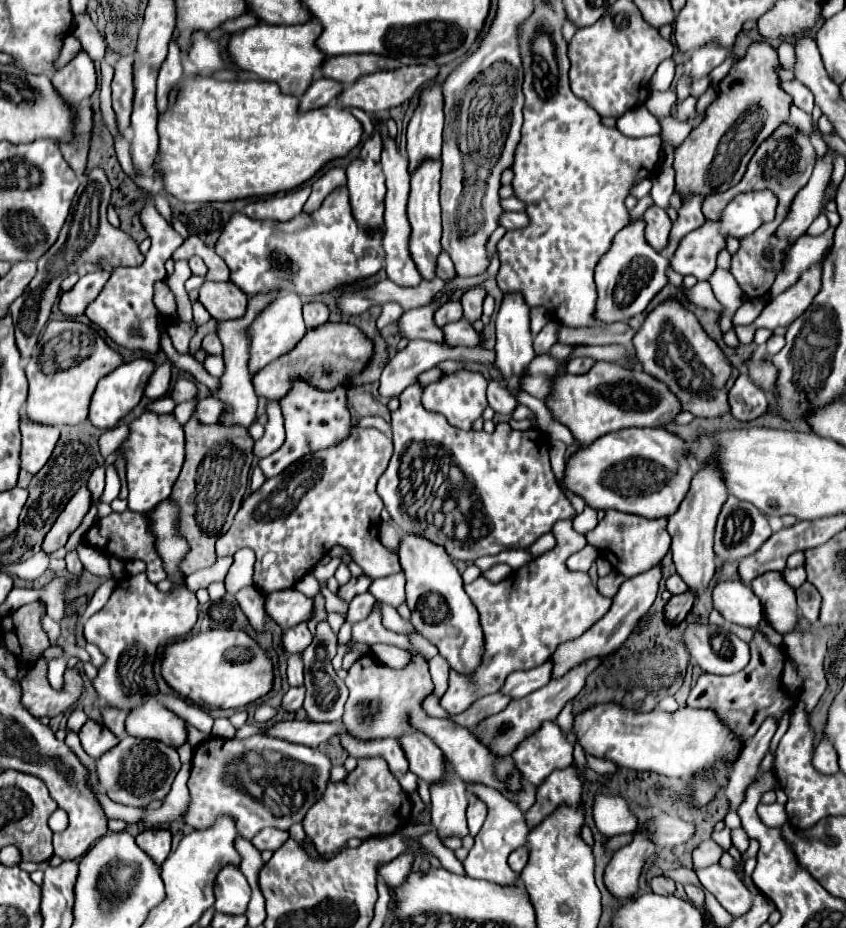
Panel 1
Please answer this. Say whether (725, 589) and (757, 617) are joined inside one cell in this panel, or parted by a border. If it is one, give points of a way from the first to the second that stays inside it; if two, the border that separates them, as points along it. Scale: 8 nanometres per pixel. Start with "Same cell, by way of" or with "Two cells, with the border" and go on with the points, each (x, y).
Same cell, by way of (742, 602)

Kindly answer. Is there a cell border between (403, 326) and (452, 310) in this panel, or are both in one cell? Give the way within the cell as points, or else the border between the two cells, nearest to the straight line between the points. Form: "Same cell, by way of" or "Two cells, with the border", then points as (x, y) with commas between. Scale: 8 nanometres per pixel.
Two cells, with the border (439, 304), (439, 308), (435, 311), (433, 319), (434, 322), (439, 327), (441, 327)

